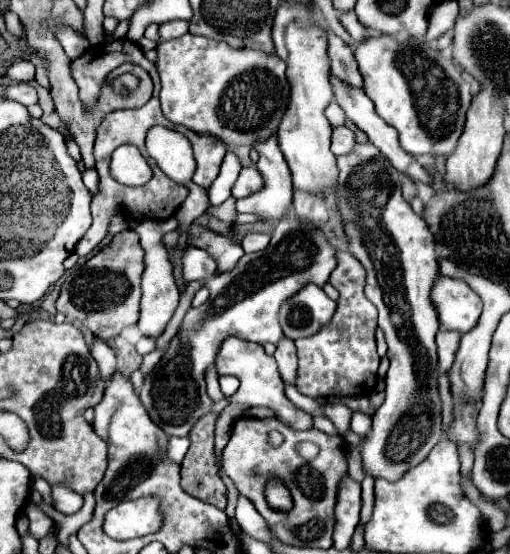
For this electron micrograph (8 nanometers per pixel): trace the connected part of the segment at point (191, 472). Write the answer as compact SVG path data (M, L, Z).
M208 413L200 417L200 421L192 427L190 431L190 449L182 461L182 489L190 493L196 499L202 499L210 505L216 505L218 509L226 509L226 485L220 479L218 473L218 459L214 455L214 423L216 423L216 413Z

